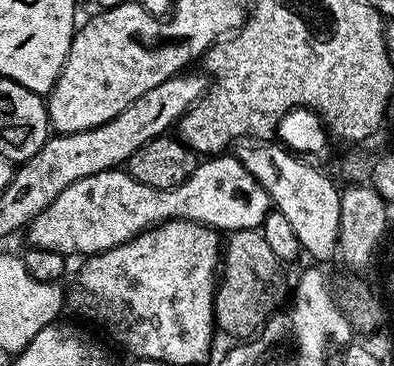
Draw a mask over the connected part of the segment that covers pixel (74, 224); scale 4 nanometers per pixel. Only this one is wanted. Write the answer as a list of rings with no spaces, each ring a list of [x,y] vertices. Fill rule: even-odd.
[[[214,154],[203,159],[191,177],[174,189],[153,189],[152,186],[138,182],[126,170],[101,172],[92,174],[88,178],[80,178],[80,182],[72,182],[72,186],[68,186],[68,190],[60,190],[60,194],[56,194],[56,202],[49,204],[28,225],[24,236],[30,239],[29,243],[33,247],[56,250],[61,256],[67,258],[73,258],[74,255],[89,258],[98,255],[99,252],[112,250],[116,246],[128,242],[134,236],[139,236],[147,228],[153,228],[155,224],[162,224],[166,220],[191,220],[197,224],[206,224],[219,233],[229,234],[249,228],[261,229],[271,210],[270,195],[264,190],[264,186],[241,164],[237,155]]]

